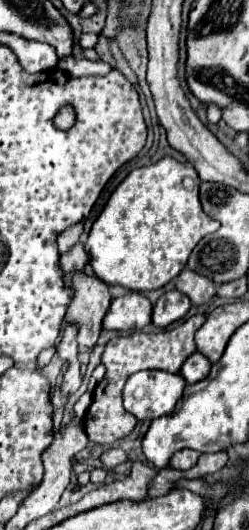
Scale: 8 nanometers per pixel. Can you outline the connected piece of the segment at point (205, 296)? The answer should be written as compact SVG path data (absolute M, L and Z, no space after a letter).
M184 269L176 277L176 289L182 291L184 295L188 295L194 305L204 305L216 295L216 285L212 281L208 281L208 277L198 275L190 269Z

